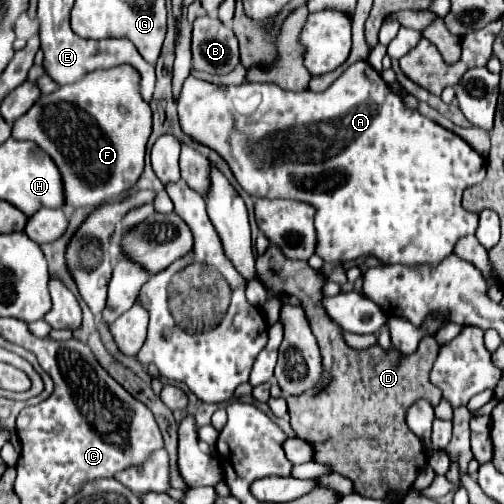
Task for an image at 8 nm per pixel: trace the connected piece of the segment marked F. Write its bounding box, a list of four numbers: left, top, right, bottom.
[12,68,152,208]

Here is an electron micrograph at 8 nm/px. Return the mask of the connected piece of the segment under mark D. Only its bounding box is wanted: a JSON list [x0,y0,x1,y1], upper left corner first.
[256,244,442,500]

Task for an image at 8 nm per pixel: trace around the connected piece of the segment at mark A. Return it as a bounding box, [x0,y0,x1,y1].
[178,62,484,266]

